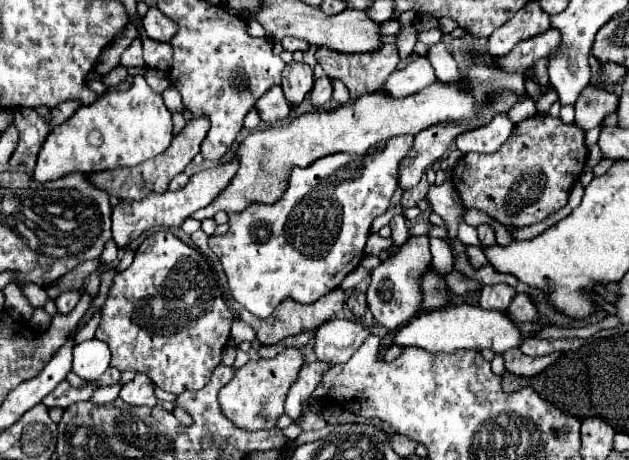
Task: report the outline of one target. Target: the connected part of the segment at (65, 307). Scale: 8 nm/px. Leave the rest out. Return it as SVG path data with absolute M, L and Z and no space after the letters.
M66 291L66 293L60 293L60 295L54 299L54 303L56 303L56 311L58 311L58 313L62 313L62 315L70 313L70 311L76 307L78 299L80 299L80 295L78 295L76 291Z

